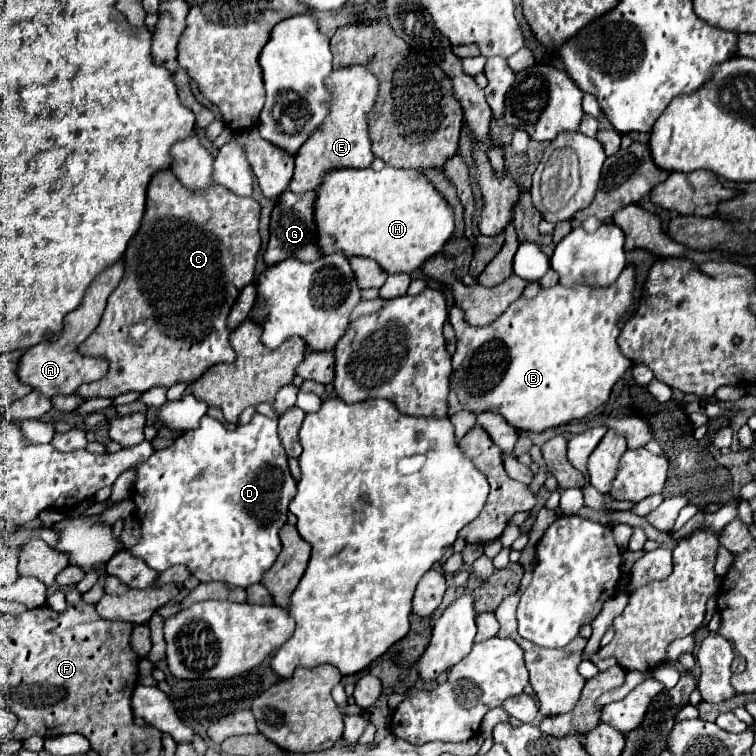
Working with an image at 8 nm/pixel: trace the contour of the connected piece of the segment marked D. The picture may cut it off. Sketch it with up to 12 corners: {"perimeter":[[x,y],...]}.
{"perimeter":[[278,421],[198,429],[136,465],[158,573],[260,583],[296,481]]}

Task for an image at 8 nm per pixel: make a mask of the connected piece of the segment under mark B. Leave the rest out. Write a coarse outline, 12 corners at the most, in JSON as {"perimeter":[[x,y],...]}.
{"perimeter":[[634,267],[516,299],[456,333],[450,413],[542,433],[632,361]]}

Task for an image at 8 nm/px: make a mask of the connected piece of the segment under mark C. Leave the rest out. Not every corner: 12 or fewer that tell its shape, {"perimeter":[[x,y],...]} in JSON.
{"perimeter":[[148,185],[134,257],[78,353],[84,399],[236,359],[260,205]]}

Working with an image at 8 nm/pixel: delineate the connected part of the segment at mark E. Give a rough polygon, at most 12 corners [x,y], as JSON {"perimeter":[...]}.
{"perimeter":[[364,65],[330,77],[332,109],[296,155],[292,193],[328,171],[374,161],[368,115],[378,79]]}

